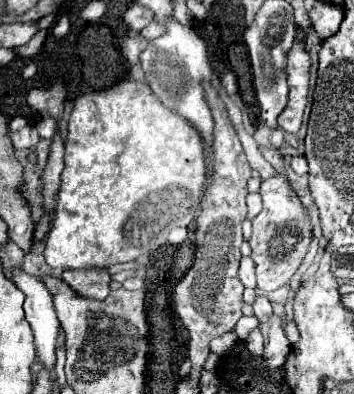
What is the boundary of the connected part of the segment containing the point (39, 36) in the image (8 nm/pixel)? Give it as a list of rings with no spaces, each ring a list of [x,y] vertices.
[[[38,30],[38,32],[34,34],[34,38],[32,38],[28,44],[18,46],[18,48],[16,48],[16,52],[18,52],[20,56],[36,56],[36,54],[40,52],[40,48],[43,47],[45,39],[46,30]]]

